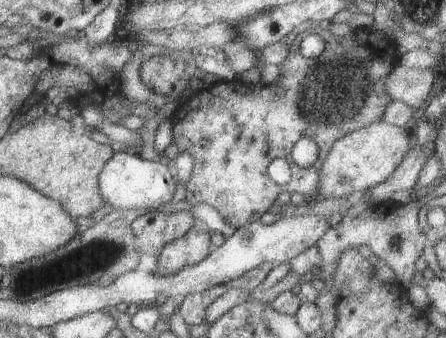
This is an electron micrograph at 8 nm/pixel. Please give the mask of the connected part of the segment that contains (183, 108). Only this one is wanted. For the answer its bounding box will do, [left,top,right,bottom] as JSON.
[170,24,398,229]

